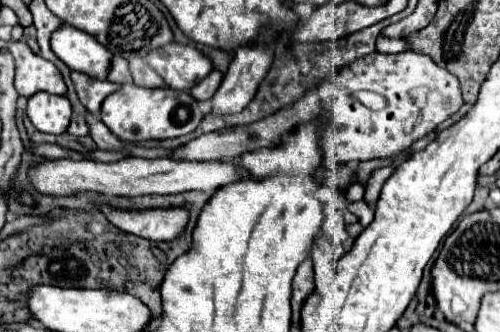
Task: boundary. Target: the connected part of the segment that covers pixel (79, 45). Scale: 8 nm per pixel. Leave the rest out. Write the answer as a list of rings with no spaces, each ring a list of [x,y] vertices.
[[[62,25],[58,31],[54,31],[50,43],[54,55],[72,71],[86,73],[92,79],[106,79],[112,55],[86,31],[72,25]]]

